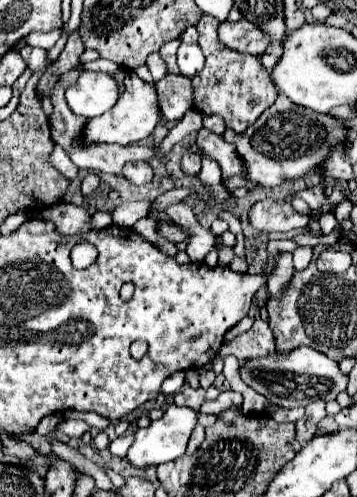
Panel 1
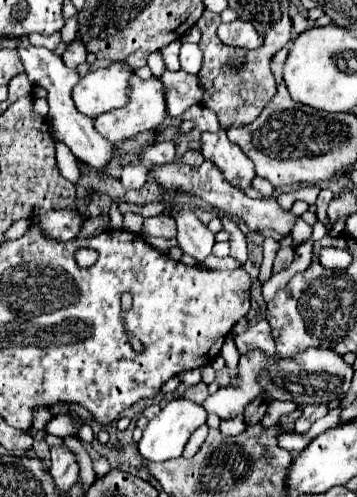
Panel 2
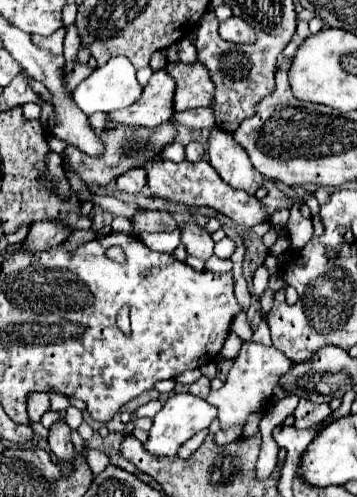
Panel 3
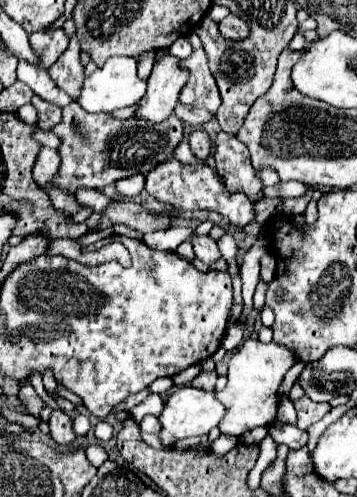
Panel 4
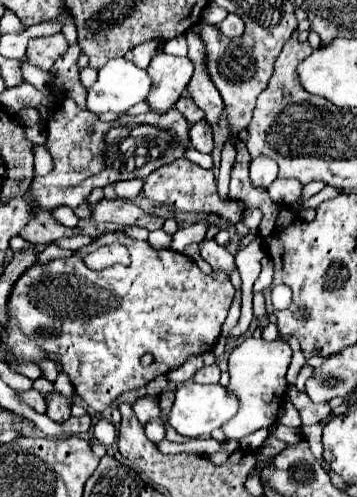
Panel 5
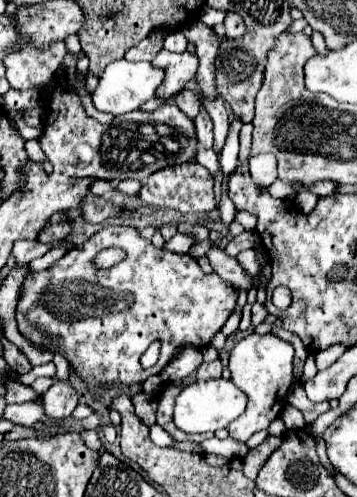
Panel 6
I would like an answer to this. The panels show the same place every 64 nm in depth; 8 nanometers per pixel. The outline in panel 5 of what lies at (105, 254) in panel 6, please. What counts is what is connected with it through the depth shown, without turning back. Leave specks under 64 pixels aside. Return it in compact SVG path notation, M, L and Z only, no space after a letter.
M115 242L107 246L102 246L88 254L84 262L92 270L102 270L106 266L116 264L116 262L128 266L131 260L128 249L124 245Z

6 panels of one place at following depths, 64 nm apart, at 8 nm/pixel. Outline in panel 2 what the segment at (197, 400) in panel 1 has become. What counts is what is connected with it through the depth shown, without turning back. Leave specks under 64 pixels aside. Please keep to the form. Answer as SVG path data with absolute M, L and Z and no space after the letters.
M200 382L200 384L196 384L196 386L188 386L186 392L184 392L180 398L192 400L194 404L202 404L202 402L208 398L208 388L206 388L204 382Z

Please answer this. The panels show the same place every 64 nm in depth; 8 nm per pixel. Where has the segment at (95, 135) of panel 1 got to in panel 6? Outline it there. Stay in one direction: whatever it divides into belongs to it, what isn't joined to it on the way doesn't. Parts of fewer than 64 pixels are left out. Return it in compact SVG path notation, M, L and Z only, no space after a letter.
M158 52L156 58L152 60L156 68L164 68L164 84L160 84L160 92L156 92L156 98L168 100L174 98L180 90L186 88L190 80L196 76L198 60L196 54L184 52L184 54L174 54L174 52Z

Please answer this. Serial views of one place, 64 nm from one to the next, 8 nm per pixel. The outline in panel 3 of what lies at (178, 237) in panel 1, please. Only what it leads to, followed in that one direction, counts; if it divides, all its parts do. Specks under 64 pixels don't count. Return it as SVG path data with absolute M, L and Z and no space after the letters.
M138 212L134 218L134 224L140 232L172 232L178 228L176 220L168 212Z

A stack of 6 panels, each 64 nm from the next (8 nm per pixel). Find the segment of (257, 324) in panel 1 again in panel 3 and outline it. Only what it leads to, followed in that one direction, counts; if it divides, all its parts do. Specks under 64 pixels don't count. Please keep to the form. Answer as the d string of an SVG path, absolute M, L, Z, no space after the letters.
M262 320L262 322L256 326L256 330L252 332L250 342L262 344L262 346L270 346L270 344L272 344L272 340L270 340L270 330L268 330L268 324L266 324L264 320Z

